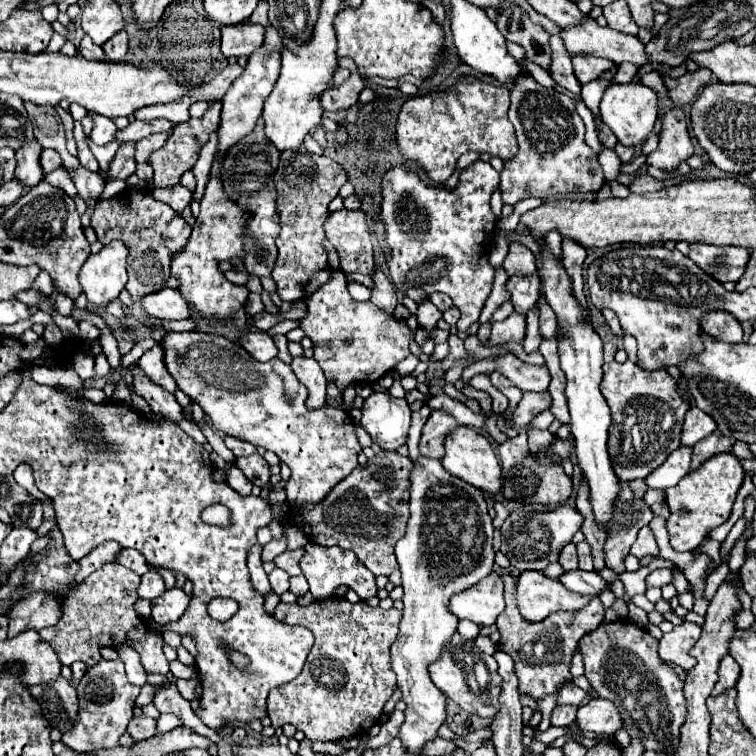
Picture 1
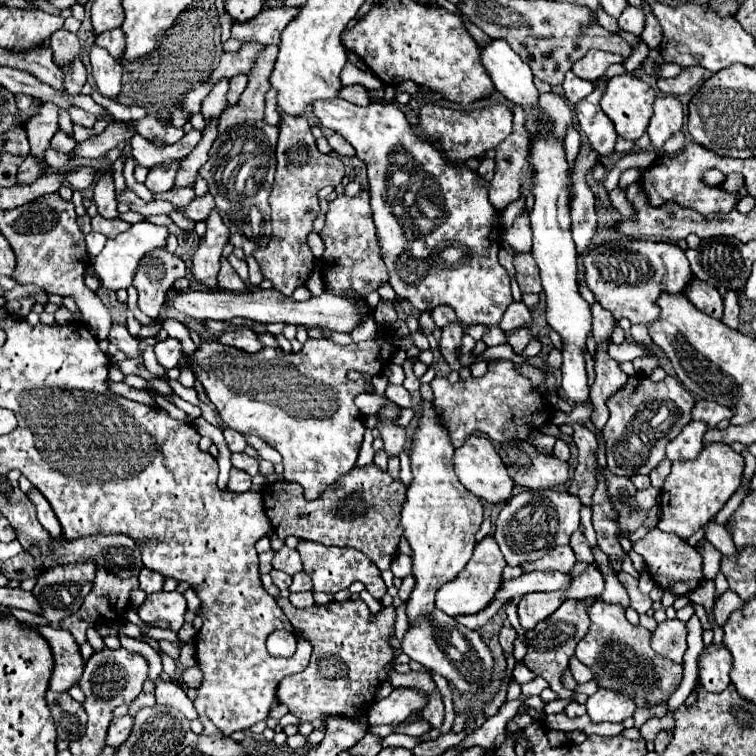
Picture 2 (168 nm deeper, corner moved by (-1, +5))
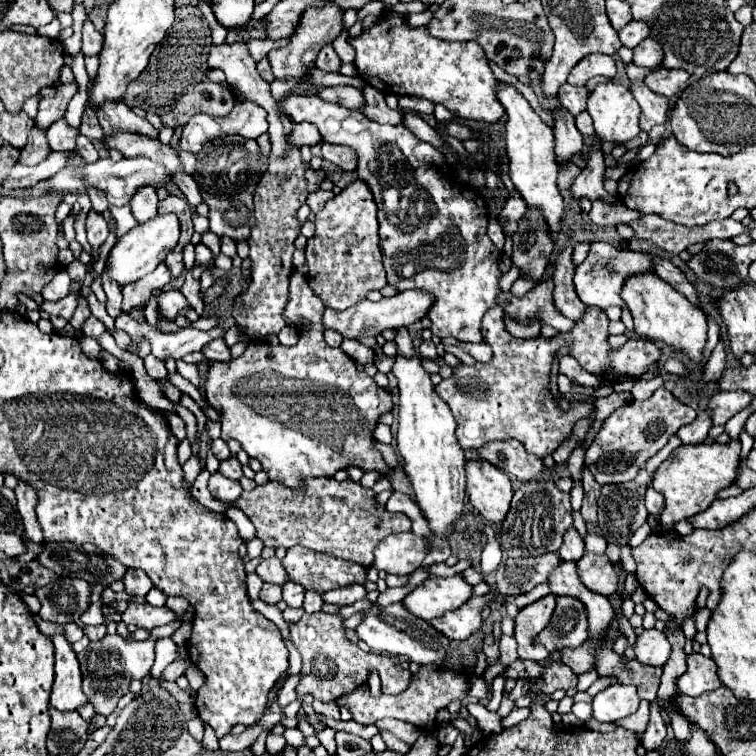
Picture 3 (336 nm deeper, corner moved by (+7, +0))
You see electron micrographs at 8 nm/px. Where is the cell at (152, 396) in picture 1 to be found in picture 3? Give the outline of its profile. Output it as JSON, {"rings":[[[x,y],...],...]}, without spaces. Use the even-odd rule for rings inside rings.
{"rings":[[[90,316],[90,318],[84,322],[82,330],[84,330],[84,334],[86,334],[86,336],[90,336],[90,338],[94,338],[94,340],[100,340],[102,332],[106,332],[106,326],[104,326],[98,318]]]}

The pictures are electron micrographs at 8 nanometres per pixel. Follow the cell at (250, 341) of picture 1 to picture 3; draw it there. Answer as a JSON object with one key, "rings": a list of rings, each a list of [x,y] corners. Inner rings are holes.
{"rings":[[[224,338],[208,342],[208,344],[202,348],[202,352],[204,352],[204,356],[206,356],[210,362],[216,362],[216,360],[218,360],[218,362],[228,362],[228,360],[232,360],[230,348],[226,346]]]}

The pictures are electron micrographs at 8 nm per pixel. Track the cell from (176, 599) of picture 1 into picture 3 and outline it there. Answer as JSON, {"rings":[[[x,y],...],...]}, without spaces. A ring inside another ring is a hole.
{"rings":[[[128,604],[126,612],[122,614],[122,622],[128,626],[138,626],[152,630],[154,626],[164,626],[176,620],[176,614],[168,606],[150,606],[150,604]]]}

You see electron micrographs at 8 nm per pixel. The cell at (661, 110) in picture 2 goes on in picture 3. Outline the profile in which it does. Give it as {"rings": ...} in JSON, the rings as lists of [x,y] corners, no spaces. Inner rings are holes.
{"rings":[[[644,82],[632,84],[632,94],[642,108],[640,128],[644,132],[650,132],[652,126],[664,124],[668,120],[668,98],[652,92]]]}

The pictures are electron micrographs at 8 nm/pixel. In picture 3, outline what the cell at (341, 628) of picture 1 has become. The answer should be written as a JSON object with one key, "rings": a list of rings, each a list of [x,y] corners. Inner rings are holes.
{"rings":[[[322,610],[304,614],[298,622],[290,622],[288,628],[290,642],[302,656],[300,684],[296,686],[298,696],[310,694],[320,702],[336,702],[340,696],[344,696],[344,692],[352,692],[352,688],[358,688],[368,680],[368,664],[372,662],[368,658],[370,654],[346,638],[344,618],[340,614],[328,614]]]}

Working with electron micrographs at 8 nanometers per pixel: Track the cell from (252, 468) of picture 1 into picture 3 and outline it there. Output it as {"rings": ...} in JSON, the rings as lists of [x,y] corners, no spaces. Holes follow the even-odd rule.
{"rings":[[[230,456],[228,460],[220,462],[218,472],[222,476],[226,476],[226,478],[232,478],[232,480],[240,480],[242,478],[242,466],[240,466],[240,462],[238,462],[236,456]]]}

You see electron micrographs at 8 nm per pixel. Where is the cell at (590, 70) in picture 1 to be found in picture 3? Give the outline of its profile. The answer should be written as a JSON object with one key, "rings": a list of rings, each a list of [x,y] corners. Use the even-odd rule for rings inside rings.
{"rings":[[[592,54],[592,56],[586,56],[584,60],[580,60],[570,76],[568,76],[568,84],[572,86],[584,86],[590,78],[594,76],[606,76],[606,78],[614,78],[616,74],[616,64],[614,64],[614,58],[612,56],[606,56],[606,54]]]}

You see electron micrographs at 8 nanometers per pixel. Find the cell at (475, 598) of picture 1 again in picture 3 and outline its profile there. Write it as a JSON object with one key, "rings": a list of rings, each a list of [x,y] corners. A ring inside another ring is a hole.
{"rings":[[[462,574],[450,578],[428,578],[416,590],[412,590],[402,604],[422,620],[434,620],[444,612],[458,610],[472,598],[472,586]]]}

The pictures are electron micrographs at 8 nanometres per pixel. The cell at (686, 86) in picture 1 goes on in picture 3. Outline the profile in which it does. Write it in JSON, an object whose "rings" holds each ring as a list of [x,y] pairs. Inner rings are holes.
{"rings":[[[660,68],[656,72],[650,72],[646,76],[646,86],[656,92],[662,94],[666,98],[672,98],[686,82],[688,82],[690,74],[684,70],[668,70],[668,68]]]}

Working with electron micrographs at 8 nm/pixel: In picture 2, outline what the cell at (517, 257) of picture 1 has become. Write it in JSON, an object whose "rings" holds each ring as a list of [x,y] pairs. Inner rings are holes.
{"rings":[[[524,209],[514,223],[504,231],[504,239],[516,249],[516,251],[530,251],[532,249],[532,229],[530,229],[530,219],[528,211]]]}

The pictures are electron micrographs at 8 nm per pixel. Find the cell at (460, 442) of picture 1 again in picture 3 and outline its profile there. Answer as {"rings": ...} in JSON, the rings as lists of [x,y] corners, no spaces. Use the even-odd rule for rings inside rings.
{"rings":[[[484,460],[466,462],[466,492],[472,506],[494,524],[500,524],[510,508],[512,484],[510,478],[496,466]]]}

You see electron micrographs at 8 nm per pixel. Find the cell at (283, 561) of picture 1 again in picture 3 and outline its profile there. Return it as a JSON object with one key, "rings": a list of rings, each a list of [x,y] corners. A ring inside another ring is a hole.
{"rings":[[[276,556],[268,558],[268,560],[262,560],[262,564],[256,568],[256,574],[264,582],[272,582],[272,584],[284,584],[284,582],[288,582],[288,574],[284,572],[282,560],[278,560]]]}

